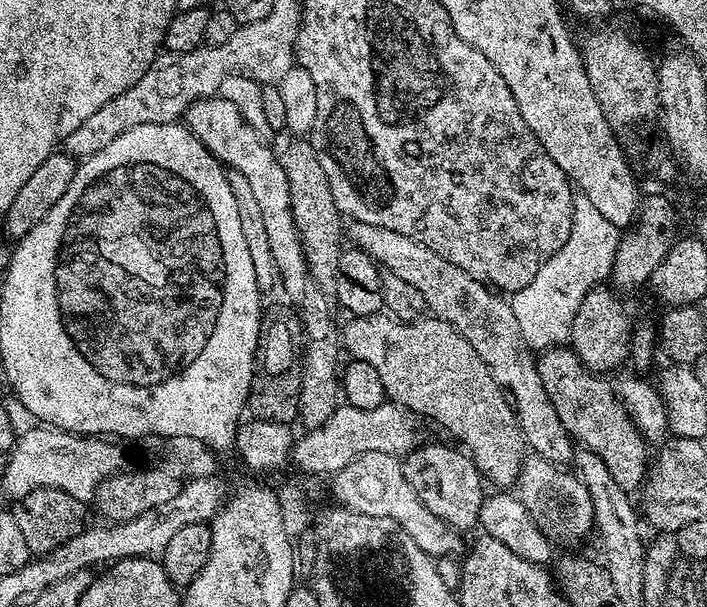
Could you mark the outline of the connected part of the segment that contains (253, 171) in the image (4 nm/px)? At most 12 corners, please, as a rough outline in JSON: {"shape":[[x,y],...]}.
{"shape":[[220,95],[194,102],[186,127],[250,182],[279,283],[306,290],[290,185],[265,137]]}

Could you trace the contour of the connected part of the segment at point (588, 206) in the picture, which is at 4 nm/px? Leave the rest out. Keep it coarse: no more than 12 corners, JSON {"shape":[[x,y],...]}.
{"shape":[[573,199],[570,238],[510,296],[536,352],[567,345],[621,233]]}

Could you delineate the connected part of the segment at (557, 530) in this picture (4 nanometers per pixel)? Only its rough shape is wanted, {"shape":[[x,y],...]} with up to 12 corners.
{"shape":[[529,455],[514,488],[557,544],[593,531],[588,487],[575,471]]}

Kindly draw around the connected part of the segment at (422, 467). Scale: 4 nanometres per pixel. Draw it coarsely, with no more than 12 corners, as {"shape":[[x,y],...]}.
{"shape":[[456,446],[403,457],[406,482],[430,514],[475,529],[486,484]]}

